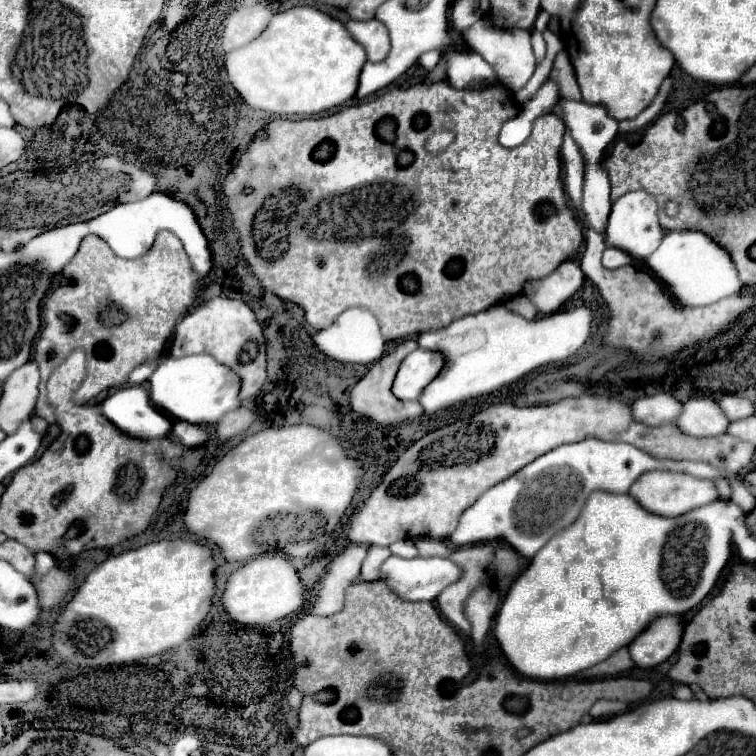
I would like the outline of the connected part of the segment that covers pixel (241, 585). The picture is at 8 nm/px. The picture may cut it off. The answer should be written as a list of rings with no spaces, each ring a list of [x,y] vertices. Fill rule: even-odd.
[[[265,554],[249,560],[227,578],[225,590],[221,594],[221,604],[233,622],[245,626],[265,626],[289,616],[291,612],[297,612],[303,604],[301,592],[303,586],[291,562],[281,558],[279,554]]]

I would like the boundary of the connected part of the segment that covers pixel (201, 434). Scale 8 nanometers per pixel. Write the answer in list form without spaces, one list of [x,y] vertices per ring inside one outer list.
[[[175,422],[173,426],[173,434],[181,438],[181,442],[191,448],[191,446],[199,446],[207,440],[207,432],[201,430],[199,426],[193,426],[189,422]]]

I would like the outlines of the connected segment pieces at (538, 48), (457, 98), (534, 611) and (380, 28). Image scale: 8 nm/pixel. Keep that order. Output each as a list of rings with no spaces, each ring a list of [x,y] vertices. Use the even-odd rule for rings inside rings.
[[[533,30],[531,42],[533,42],[533,52],[535,52],[535,58],[537,58],[537,62],[541,62],[541,60],[543,60],[543,56],[545,56],[545,40],[543,40],[541,32]]]
[[[447,82],[435,84],[417,84],[407,90],[389,90],[383,96],[349,106],[337,114],[325,118],[303,118],[303,120],[273,120],[265,126],[267,136],[255,136],[249,144],[247,152],[241,156],[237,166],[229,170],[223,192],[227,198],[227,210],[231,212],[233,226],[239,236],[239,248],[243,260],[251,268],[253,276],[259,280],[261,288],[275,294],[281,300],[291,300],[305,310],[305,320],[321,330],[335,322],[337,314],[351,306],[363,306],[371,310],[379,324],[381,334],[385,340],[405,340],[413,338],[421,332],[439,330],[449,326],[453,320],[463,318],[467,314],[477,314],[481,310],[491,308],[499,300],[507,300],[515,294],[521,294],[521,288],[527,280],[545,278],[551,274],[563,260],[567,260],[583,242],[581,224],[577,222],[575,214],[567,208],[567,196],[563,192],[561,180],[561,162],[559,162],[559,148],[563,142],[565,124],[555,114],[545,114],[535,120],[533,134],[517,148],[505,148],[499,144],[497,136],[503,122],[511,120],[517,114],[517,102],[507,96],[505,86],[489,86],[485,90],[457,90]],[[435,130],[453,130],[455,142],[441,154],[431,156],[425,150],[425,140]],[[327,144],[329,152],[325,158],[317,158],[315,154],[319,148]],[[245,188],[253,188],[251,194],[245,194]]]
[[[595,490],[589,500],[585,502],[583,510],[581,510],[581,516],[577,518],[577,522],[573,522],[567,530],[561,530],[553,542],[547,542],[537,554],[535,554],[535,562],[531,560],[531,566],[513,582],[513,586],[509,588],[503,604],[501,604],[501,610],[499,610],[499,616],[495,618],[495,638],[499,642],[499,648],[501,652],[505,654],[505,658],[509,660],[509,664],[523,676],[527,678],[533,678],[533,680],[561,680],[561,678],[569,678],[581,670],[587,670],[603,660],[607,660],[613,652],[617,652],[619,648],[627,646],[641,630],[647,628],[647,624],[661,616],[661,614],[685,614],[689,612],[691,608],[695,608],[715,586],[721,570],[725,568],[725,564],[729,562],[731,558],[731,540],[733,540],[733,522],[739,518],[739,516],[745,516],[745,512],[735,506],[733,502],[729,500],[719,500],[719,502],[711,502],[707,506],[701,506],[697,510],[691,510],[679,518],[663,518],[663,516],[657,516],[657,514],[651,514],[647,510],[643,510],[629,494],[611,494],[611,492],[603,492],[603,490]]]
[[[349,20],[347,30],[355,42],[359,42],[365,52],[369,62],[381,62],[387,56],[389,50],[389,38],[387,38],[387,28],[379,20],[367,20],[367,22],[357,22]]]

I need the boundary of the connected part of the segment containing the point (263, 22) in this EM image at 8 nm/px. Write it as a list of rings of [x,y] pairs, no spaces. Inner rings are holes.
[[[261,4],[231,12],[223,20],[223,36],[221,36],[223,52],[231,52],[255,40],[267,28],[271,16],[273,12]]]

